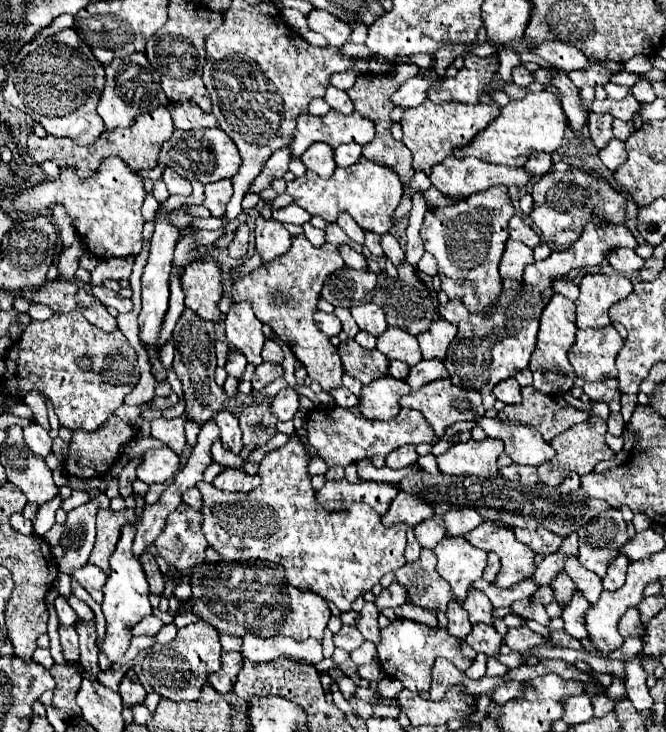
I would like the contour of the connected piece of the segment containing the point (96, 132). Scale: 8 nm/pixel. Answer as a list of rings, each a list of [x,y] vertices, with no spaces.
[[[64,28],[52,36],[38,34],[20,48],[8,70],[4,100],[42,124],[48,134],[66,136],[76,144],[88,146],[104,132],[104,122],[96,112],[104,78],[104,66],[96,60],[90,46],[78,38],[74,28]]]

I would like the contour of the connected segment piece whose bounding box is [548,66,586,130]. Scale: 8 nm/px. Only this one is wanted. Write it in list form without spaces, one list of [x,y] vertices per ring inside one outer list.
[[[548,66],[548,70],[552,72],[552,86],[556,86],[562,94],[562,108],[568,116],[568,124],[572,130],[580,130],[586,122],[586,110],[582,108],[580,102],[580,94],[576,90],[576,86],[570,82],[570,78],[562,72],[558,72],[556,68]]]

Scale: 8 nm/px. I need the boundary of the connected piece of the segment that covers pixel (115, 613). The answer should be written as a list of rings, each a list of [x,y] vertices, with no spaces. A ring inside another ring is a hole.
[[[124,524],[118,546],[116,546],[114,554],[110,556],[110,576],[108,576],[108,580],[102,588],[104,590],[102,612],[106,616],[106,638],[98,648],[102,652],[106,652],[110,662],[116,662],[128,650],[130,640],[132,640],[130,628],[136,622],[140,622],[144,616],[152,614],[152,606],[148,602],[148,594],[150,594],[148,592],[148,580],[146,580],[146,574],[142,570],[142,564],[140,564],[138,556],[134,556],[134,552],[132,552],[134,536],[136,536],[134,524]]]

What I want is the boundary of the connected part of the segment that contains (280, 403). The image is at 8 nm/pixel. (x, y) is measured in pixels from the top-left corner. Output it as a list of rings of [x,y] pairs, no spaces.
[[[284,388],[280,390],[272,400],[270,400],[270,410],[272,414],[278,416],[278,420],[292,420],[296,410],[298,410],[298,394],[294,388]]]

